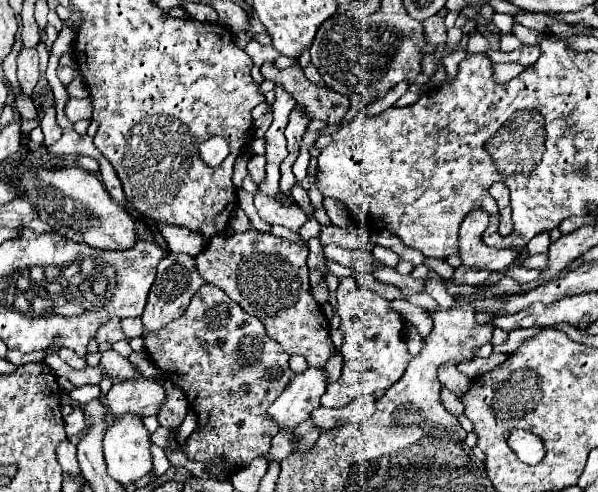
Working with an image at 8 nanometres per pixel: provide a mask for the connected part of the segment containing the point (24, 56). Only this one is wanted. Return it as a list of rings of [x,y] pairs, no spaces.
[[[23,49],[19,53],[19,57],[17,57],[17,65],[19,65],[17,79],[19,79],[21,93],[25,97],[31,97],[31,91],[37,85],[37,79],[39,79],[39,55],[37,55],[37,49]]]

